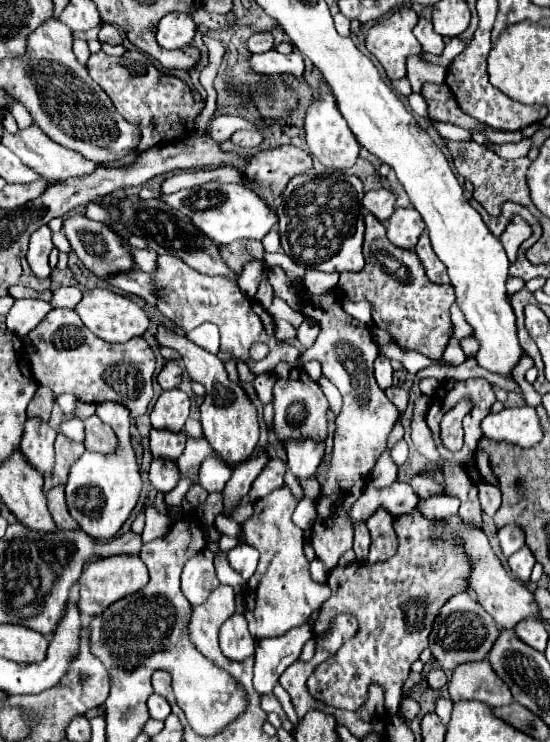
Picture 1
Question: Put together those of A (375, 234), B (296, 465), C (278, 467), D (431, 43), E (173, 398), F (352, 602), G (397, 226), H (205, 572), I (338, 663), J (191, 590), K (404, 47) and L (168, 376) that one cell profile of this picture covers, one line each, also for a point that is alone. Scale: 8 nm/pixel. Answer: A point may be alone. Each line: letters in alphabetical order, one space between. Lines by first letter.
A
B
C
D
E
F I
G
H J
K
L

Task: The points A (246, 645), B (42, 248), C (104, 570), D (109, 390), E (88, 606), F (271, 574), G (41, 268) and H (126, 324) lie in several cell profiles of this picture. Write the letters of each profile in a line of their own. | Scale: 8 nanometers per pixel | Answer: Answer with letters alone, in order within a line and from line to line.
A
B G
C E
D
F
H

